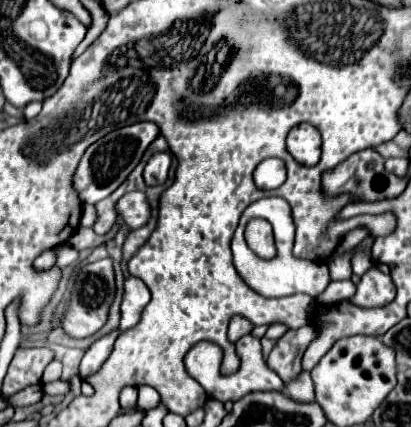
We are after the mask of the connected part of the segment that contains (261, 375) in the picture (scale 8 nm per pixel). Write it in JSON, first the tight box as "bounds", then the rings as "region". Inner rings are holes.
{"bounds":[198,334,284,402],"region":[[[251,334],[243,336],[236,342],[236,354],[240,358],[240,368],[234,374],[228,374],[228,376],[212,374],[212,376],[202,376],[202,380],[198,380],[202,384],[202,388],[206,390],[208,398],[216,398],[216,400],[226,402],[226,400],[238,400],[240,396],[246,396],[248,392],[258,392],[258,390],[278,390],[278,392],[282,392],[284,390],[284,382],[264,362],[260,338],[255,338]]]}

